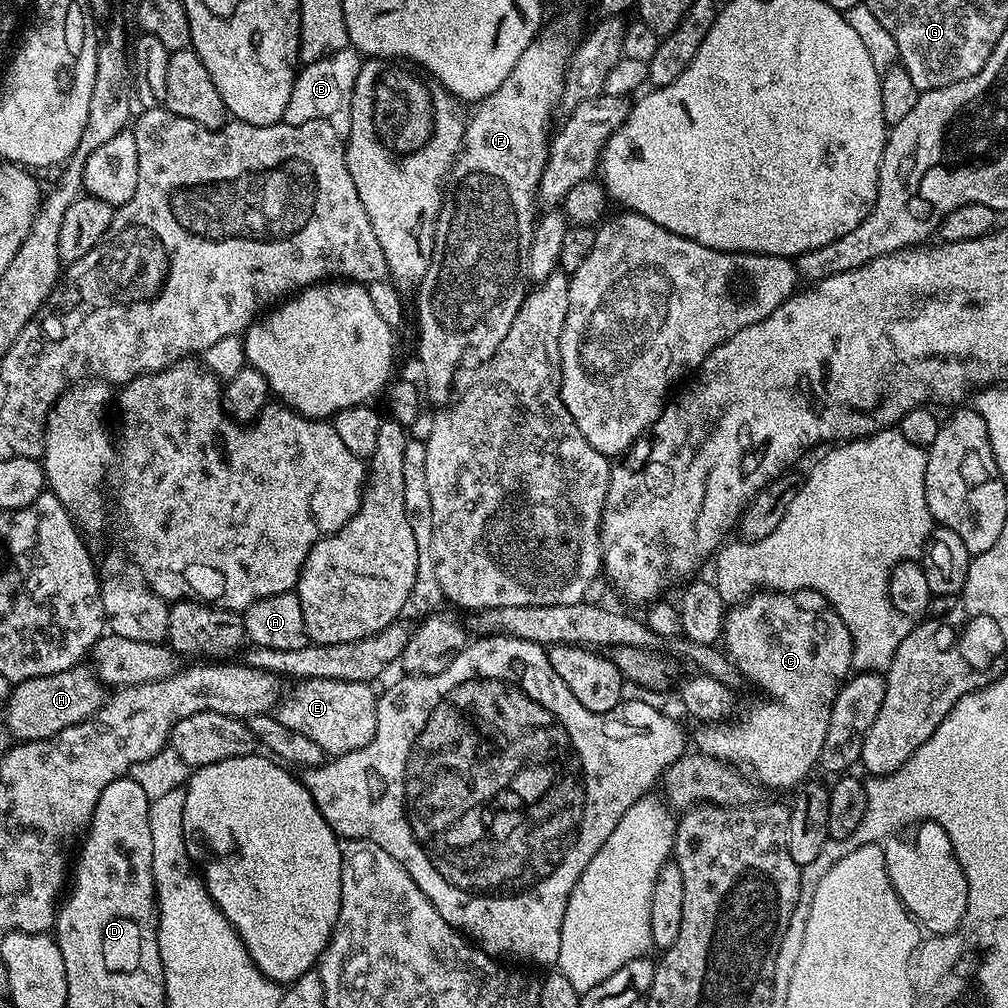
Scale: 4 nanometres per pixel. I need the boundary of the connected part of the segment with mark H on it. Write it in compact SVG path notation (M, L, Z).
M84 666L67 668L65 672L21 680L9 691L6 707L9 737L17 741L45 740L57 736L66 726L88 720L104 707L105 685L100 683L95 672Z

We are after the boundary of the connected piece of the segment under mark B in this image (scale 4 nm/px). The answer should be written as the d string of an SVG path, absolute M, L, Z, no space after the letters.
M351 46L338 50L333 56L305 63L296 73L284 120L289 124L325 120L334 126L334 130L347 134L352 122L354 82L358 82L361 63L361 53Z

